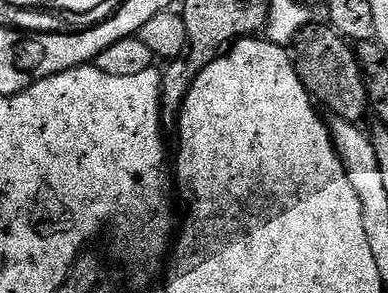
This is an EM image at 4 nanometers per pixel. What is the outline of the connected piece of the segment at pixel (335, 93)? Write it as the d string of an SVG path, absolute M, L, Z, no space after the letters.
M310 24L298 36L293 57L297 73L304 86L310 92L310 95L320 104L324 104L333 112L333 116L340 120L347 120L353 123L360 123L361 118L369 112L371 103L369 94L366 91L364 76L361 67L358 64L356 51L354 47L329 24L316 26Z

